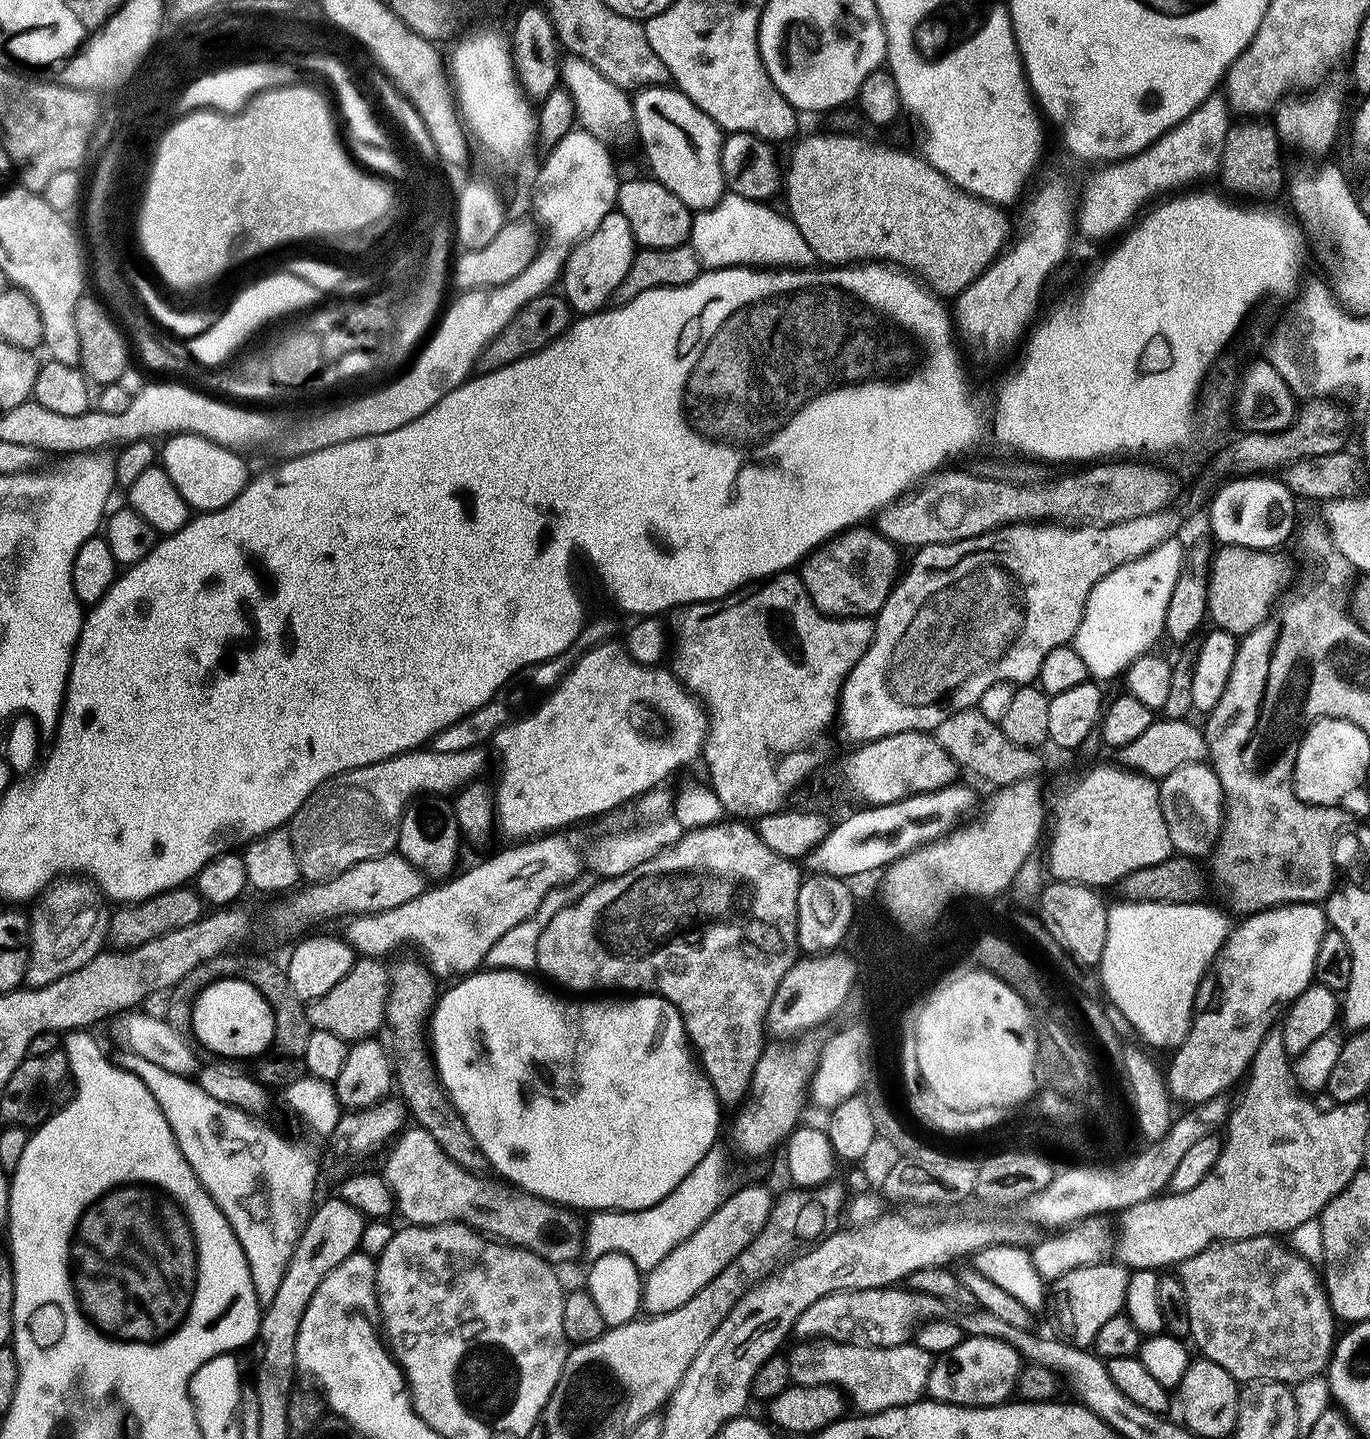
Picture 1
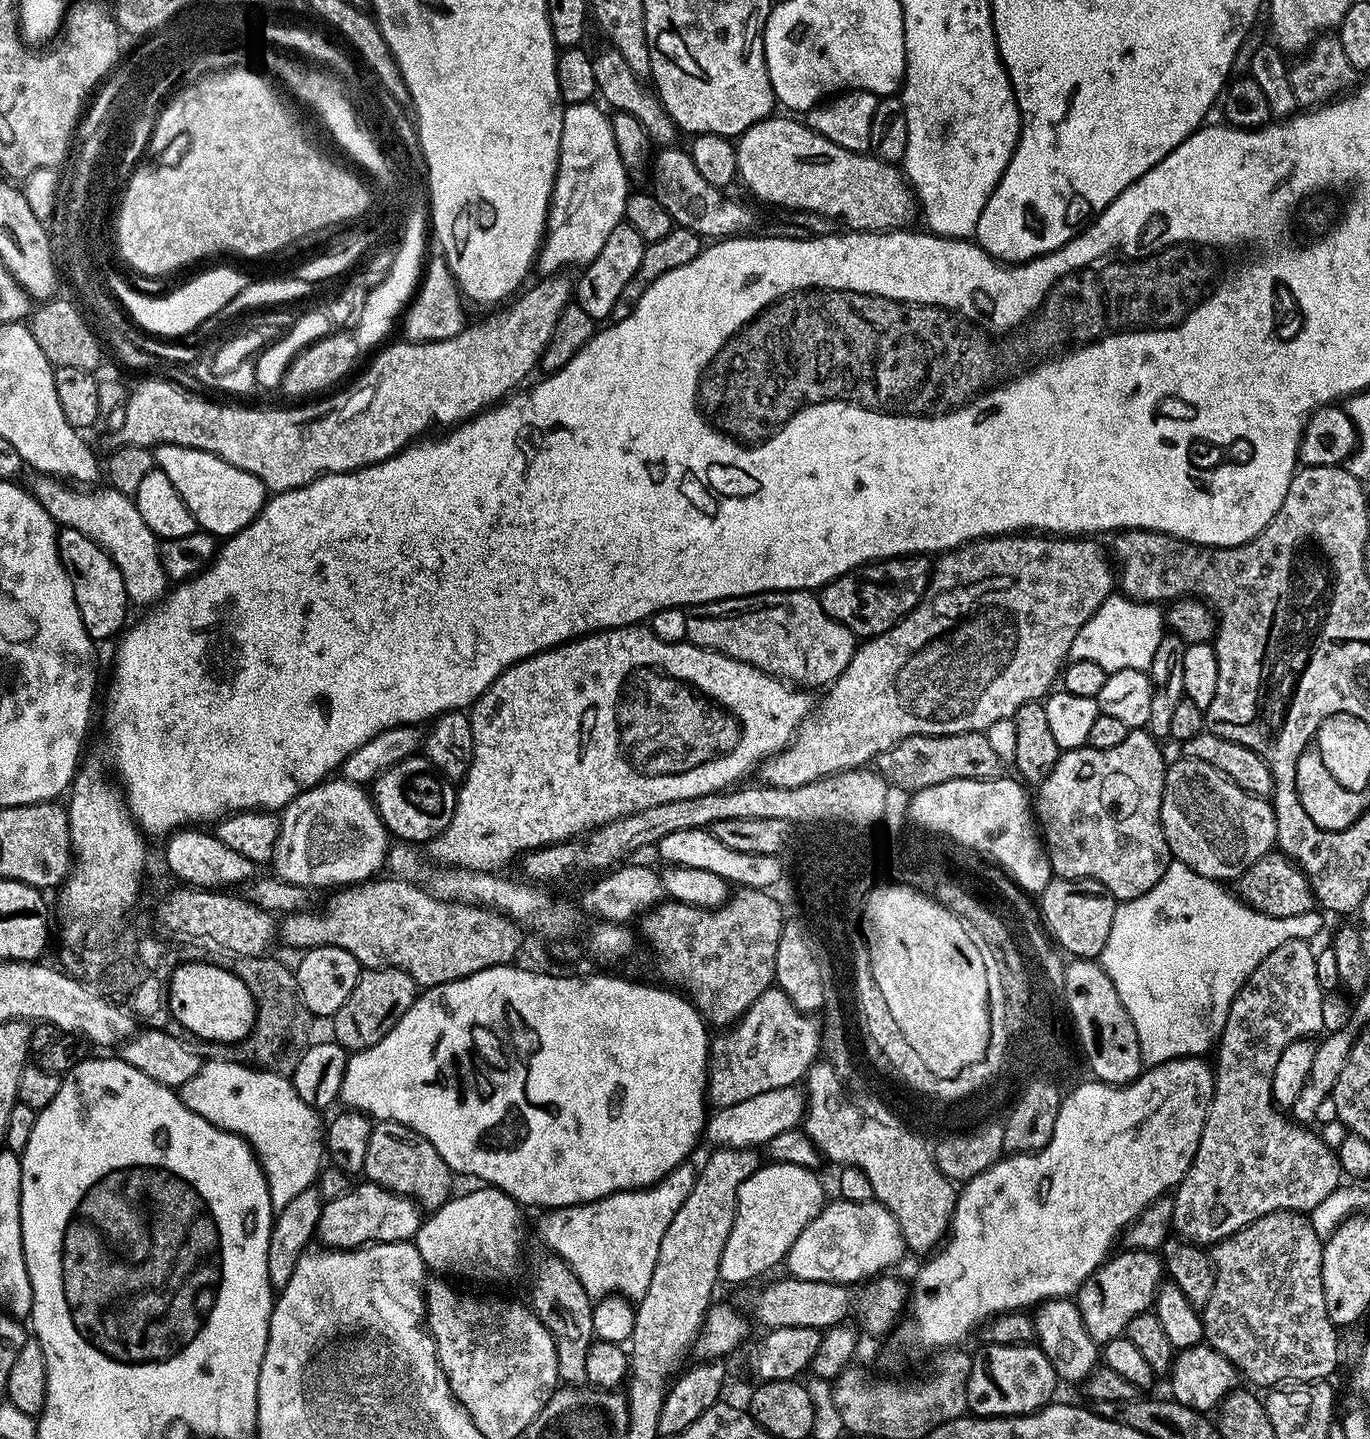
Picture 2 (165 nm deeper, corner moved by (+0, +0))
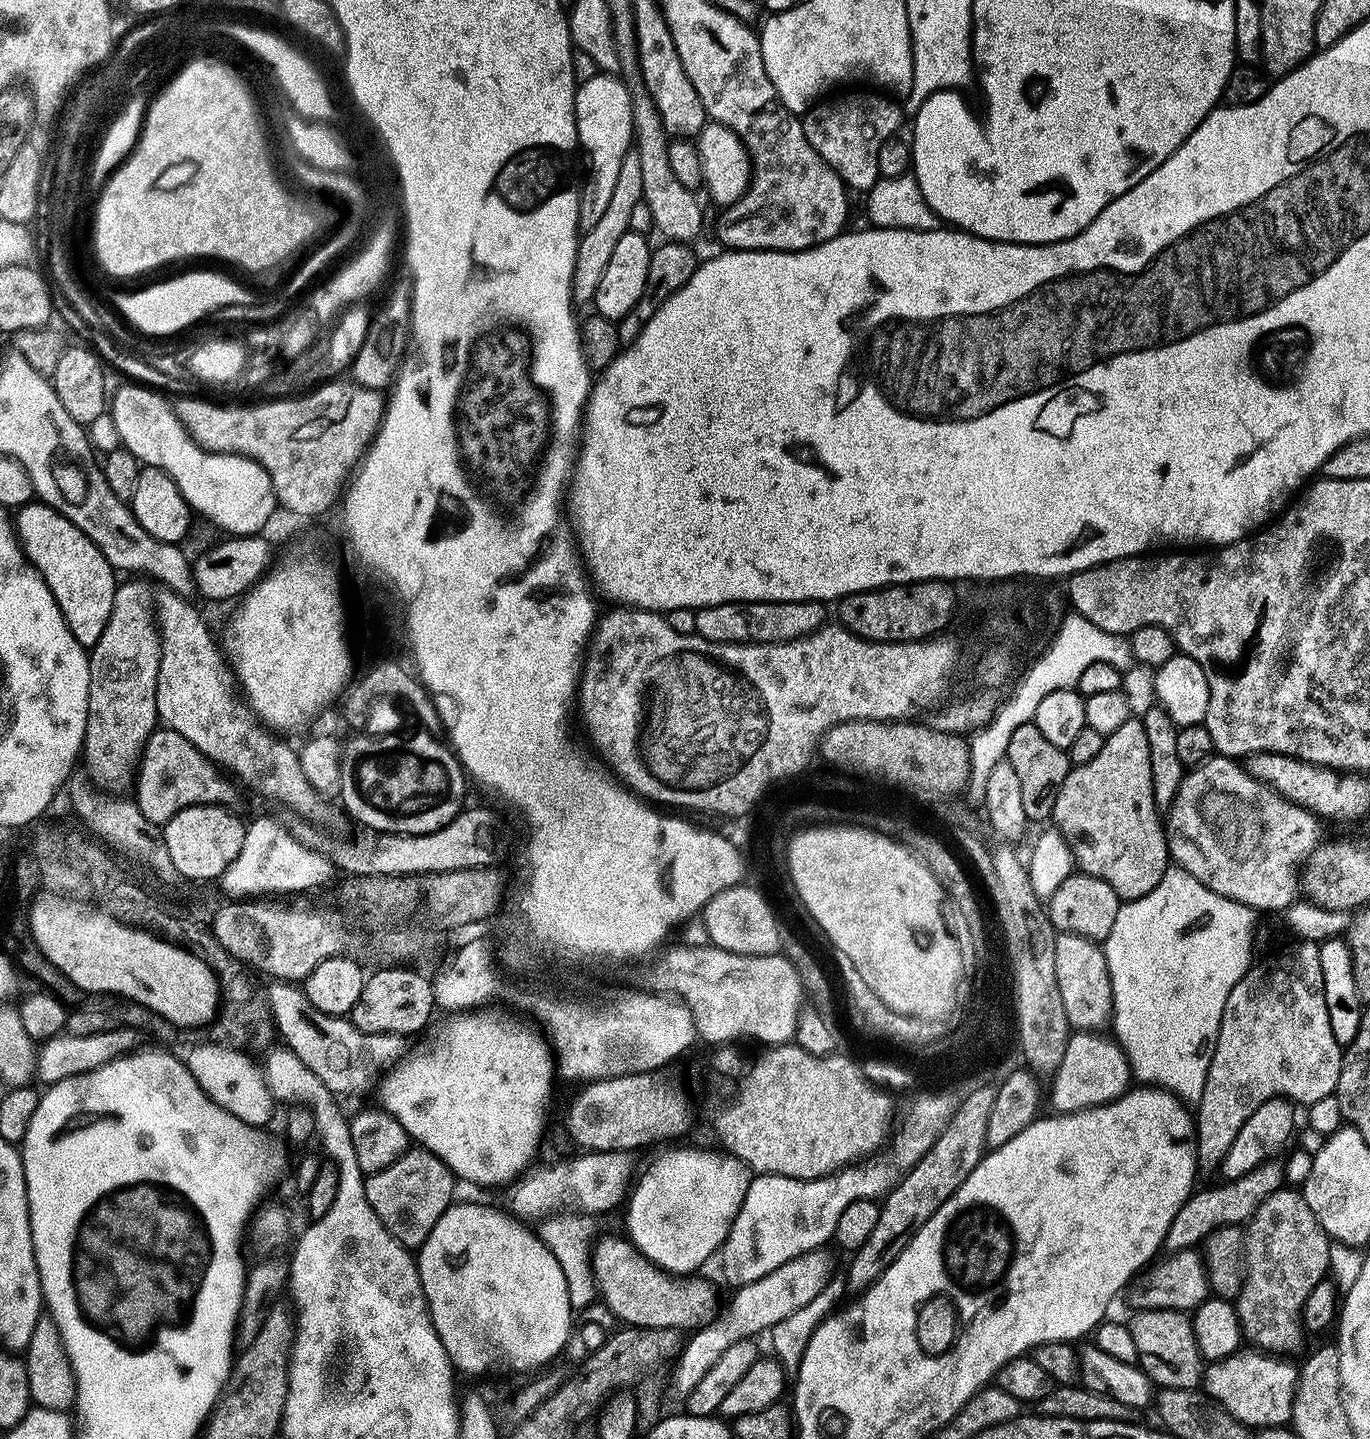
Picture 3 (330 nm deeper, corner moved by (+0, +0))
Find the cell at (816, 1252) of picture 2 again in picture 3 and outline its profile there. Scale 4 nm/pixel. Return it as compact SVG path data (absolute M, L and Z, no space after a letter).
M828 1250L807 1252L790 1262L783 1264L766 1278L758 1278L758 1282L739 1285L735 1289L736 1297L732 1300L732 1308L719 1313L712 1323L691 1333L692 1341L683 1345L676 1364L676 1392L684 1398L694 1390L702 1376L718 1361L724 1350L736 1342L759 1337L759 1332L772 1329L773 1326L790 1317L794 1311L806 1306L822 1291L828 1280L834 1275L832 1256Z

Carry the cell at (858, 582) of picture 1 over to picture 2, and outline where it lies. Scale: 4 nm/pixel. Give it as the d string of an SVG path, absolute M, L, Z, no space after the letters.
M924 554L863 564L819 589L820 605L826 615L849 628L856 637L877 636L890 631L899 620L914 611L928 588L932 565L933 561Z

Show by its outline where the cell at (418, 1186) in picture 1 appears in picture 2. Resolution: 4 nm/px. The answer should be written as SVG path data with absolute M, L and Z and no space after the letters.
M393 1120L373 1123L370 1143L366 1146L366 1162L363 1175L373 1184L380 1184L399 1196L416 1201L425 1213L437 1212L453 1195L454 1173L447 1162L434 1150L434 1146L422 1134L410 1130Z

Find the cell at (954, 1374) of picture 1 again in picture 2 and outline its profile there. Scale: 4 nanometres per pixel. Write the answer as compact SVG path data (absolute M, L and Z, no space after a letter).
M984 1344L980 1353L972 1356L972 1369L970 1370L968 1382L968 1408L971 1415L974 1416L1027 1416L1030 1412L1039 1412L1053 1399L1052 1396L1056 1392L1056 1384L1058 1385L1058 1377L1054 1366L1050 1366L1050 1358L1046 1358L1046 1354L1038 1346L1032 1344Z

